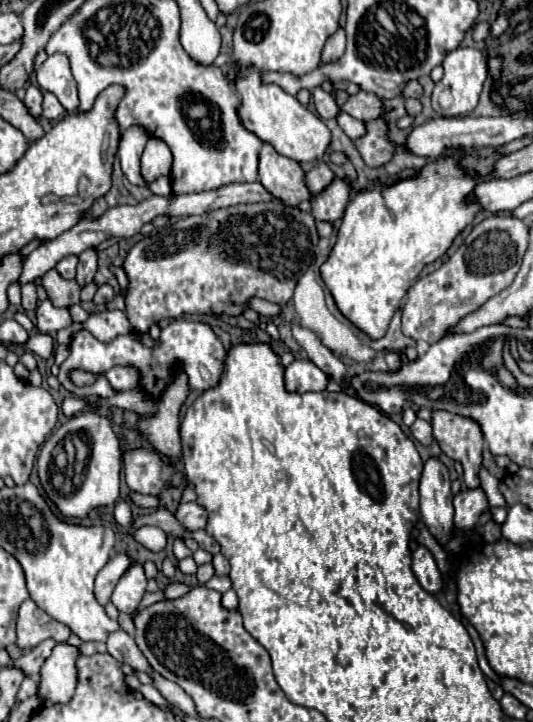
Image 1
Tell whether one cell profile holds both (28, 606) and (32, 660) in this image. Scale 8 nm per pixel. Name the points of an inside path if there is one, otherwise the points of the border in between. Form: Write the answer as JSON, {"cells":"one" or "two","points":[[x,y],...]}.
{"cells":"two","points":[[24,651],[28,651],[32,648],[35,648],[38,644],[40,644],[40,642],[43,642],[47,639],[55,640],[57,643]]}

